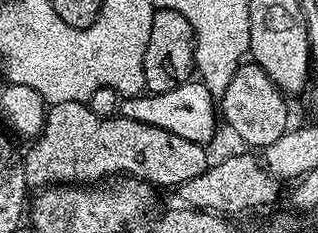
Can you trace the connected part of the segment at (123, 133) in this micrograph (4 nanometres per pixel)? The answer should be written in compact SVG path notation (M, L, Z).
M68 101L48 106L41 134L30 144L33 146L23 153L25 184L30 190L40 191L58 183L101 183L118 175L136 177L138 181L148 181L154 187L176 187L195 179L195 175L203 175L203 171L211 164L211 157L205 154L207 149L204 145L183 139L182 136L165 131L162 127L136 122L135 119L120 115L100 117L95 110L88 109L89 107L83 101Z

